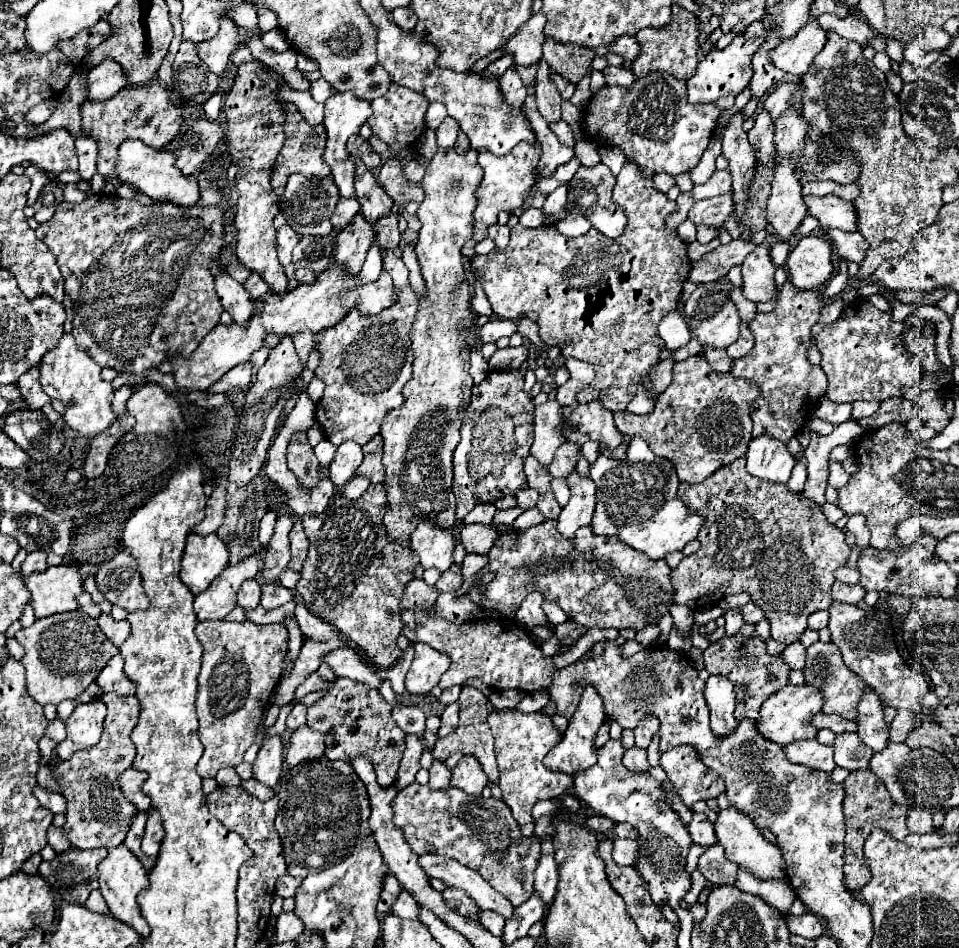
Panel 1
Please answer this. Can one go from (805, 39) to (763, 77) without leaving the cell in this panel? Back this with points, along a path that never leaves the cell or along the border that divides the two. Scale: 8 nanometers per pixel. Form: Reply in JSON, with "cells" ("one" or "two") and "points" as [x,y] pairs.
{"cells":"two","points":[[781,41],[781,44],[776,49],[773,49],[771,51],[769,59],[772,61],[772,64],[776,66],[777,69],[783,70],[785,73]]}

